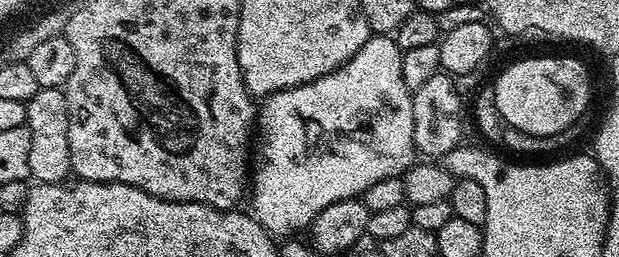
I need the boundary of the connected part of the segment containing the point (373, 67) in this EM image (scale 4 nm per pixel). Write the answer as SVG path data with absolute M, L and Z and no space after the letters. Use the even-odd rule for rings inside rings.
M390 34L371 35L360 50L348 63L340 65L335 72L324 74L307 84L301 84L295 88L285 88L279 92L272 93L261 101L256 112L256 156L258 161L252 164L252 188L254 184L254 209L252 215L271 236L275 238L286 238L298 231L309 229L310 224L328 206L332 206L341 200L353 200L361 197L368 190L368 186L376 186L376 182L393 180L401 177L407 168L416 163L416 149L414 146L414 119L412 118L412 106L414 97L412 89L404 86L404 70L402 69L402 53L395 37Z

